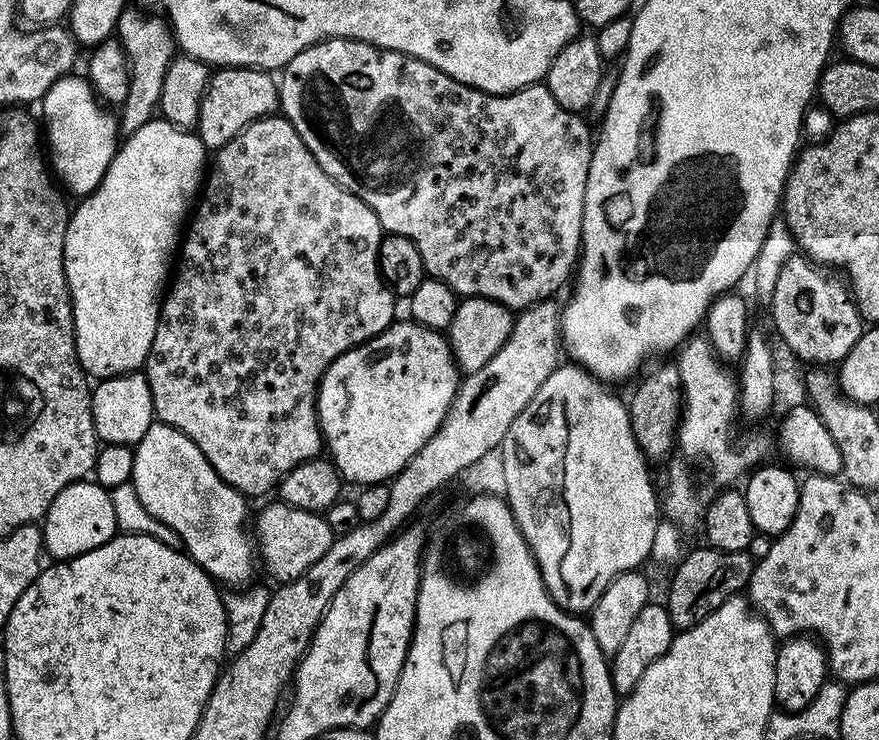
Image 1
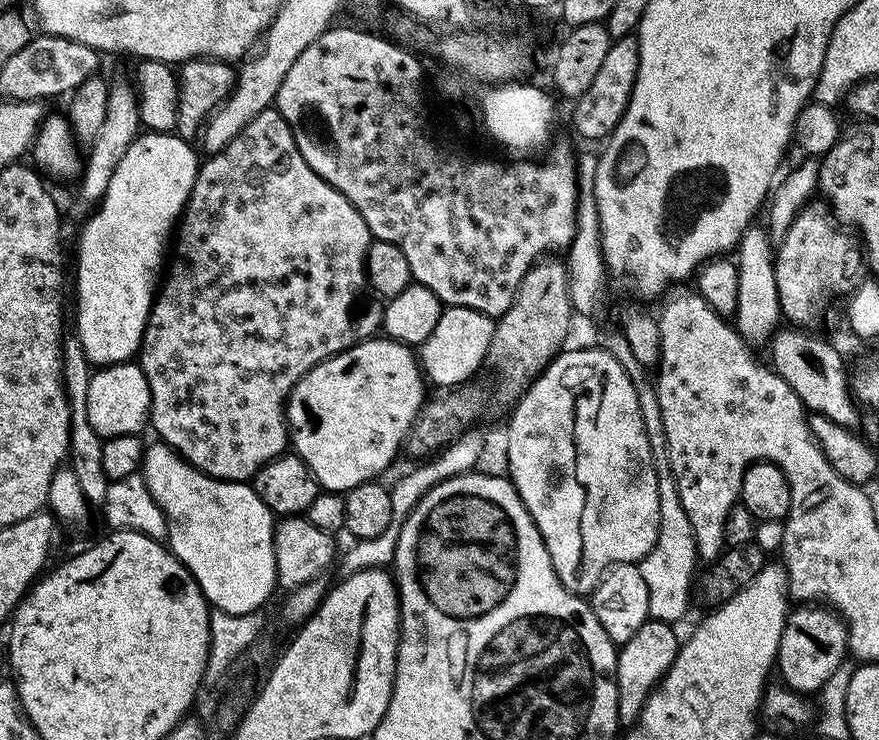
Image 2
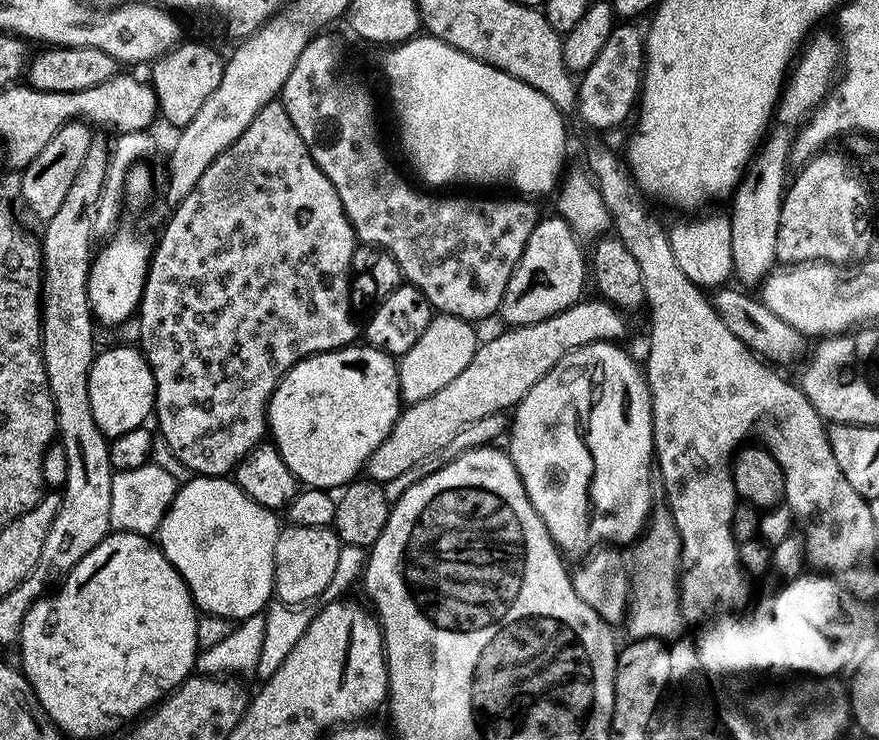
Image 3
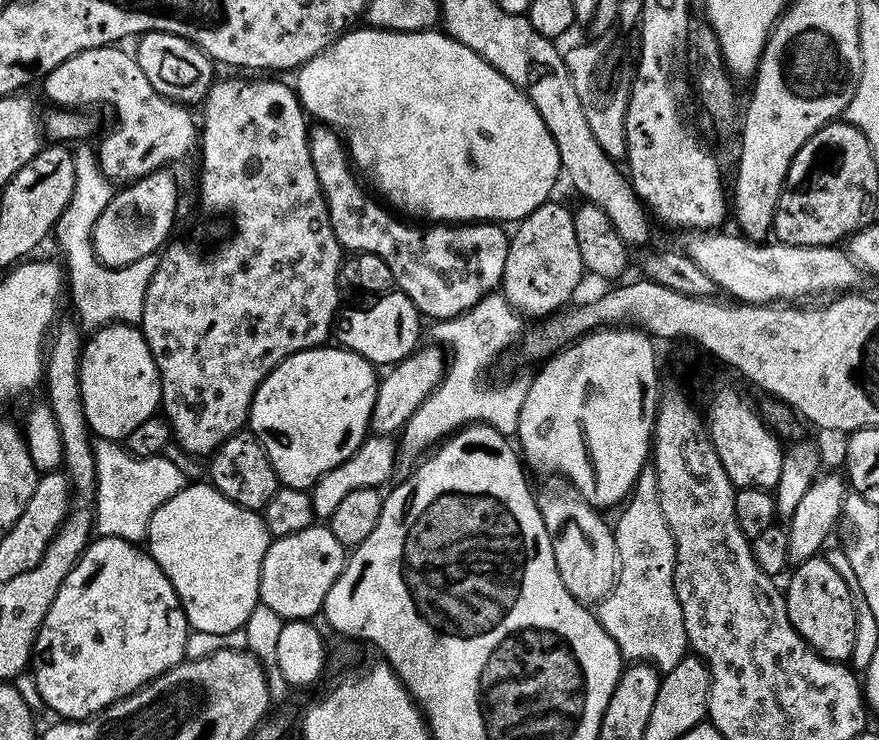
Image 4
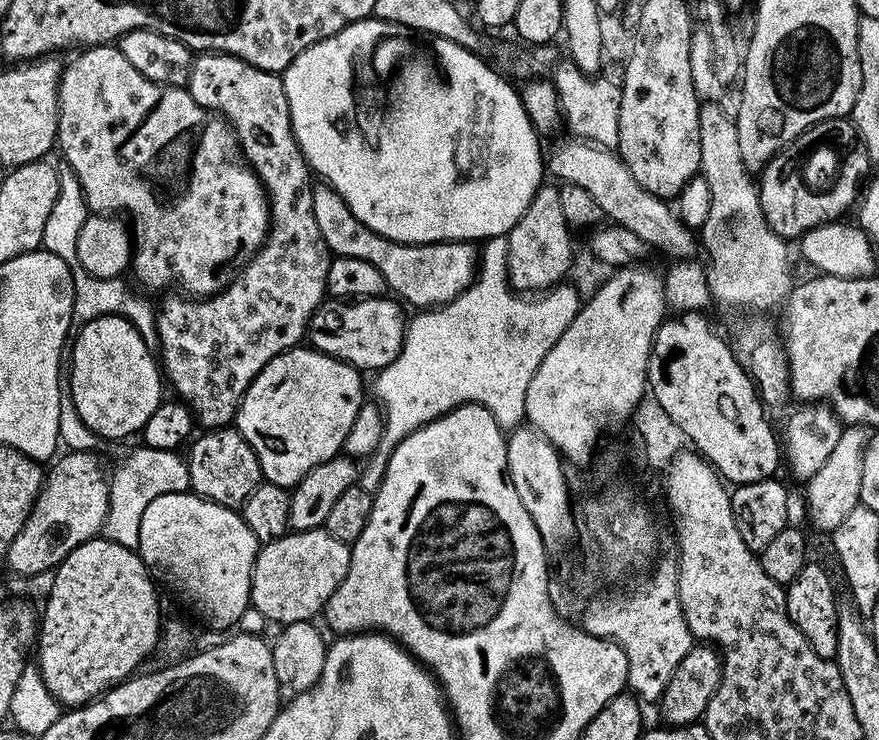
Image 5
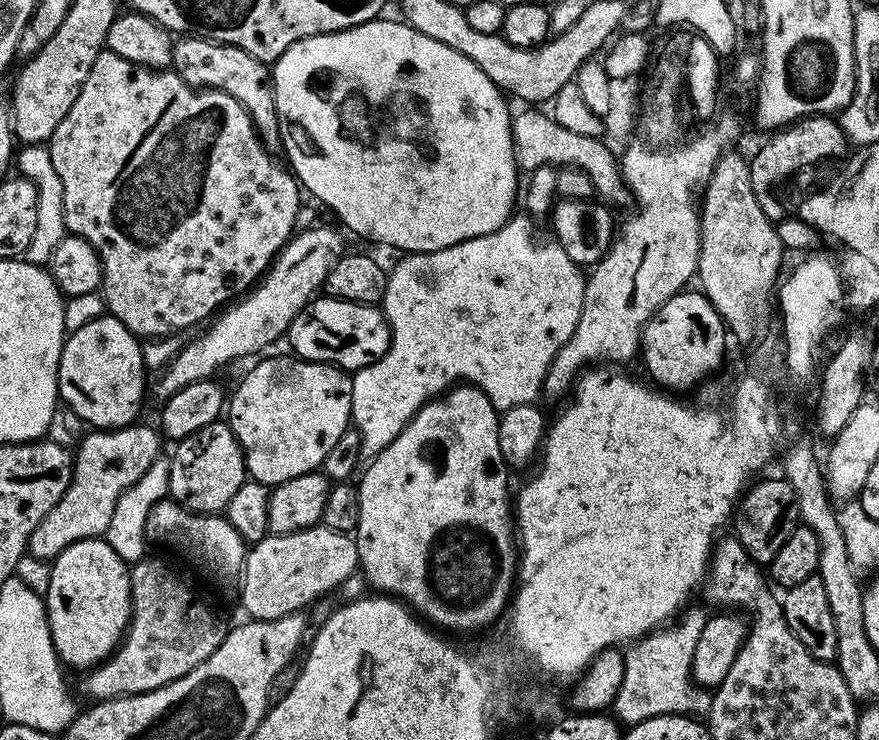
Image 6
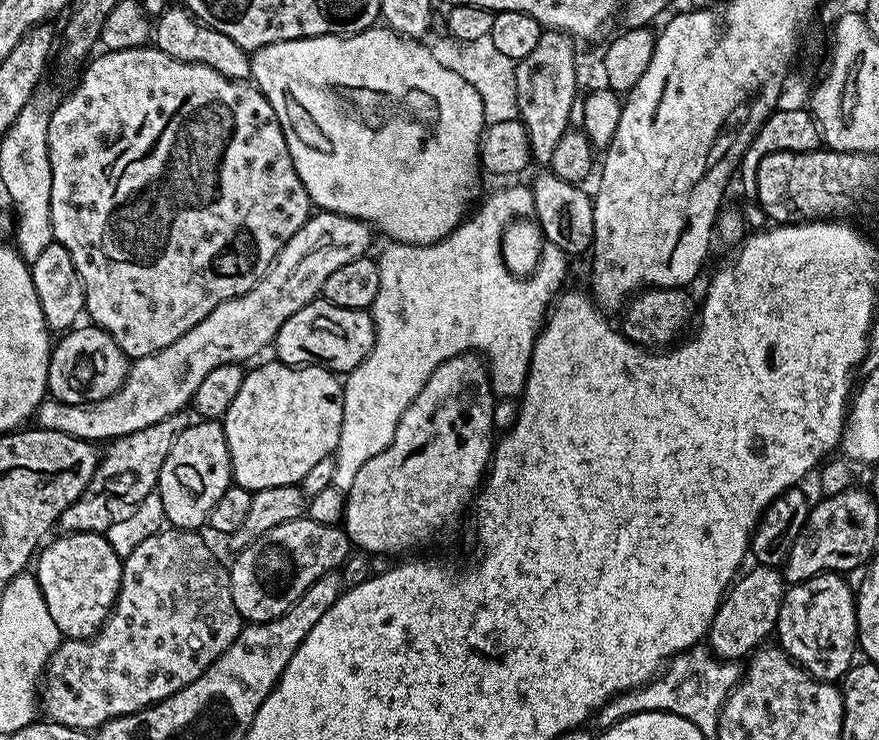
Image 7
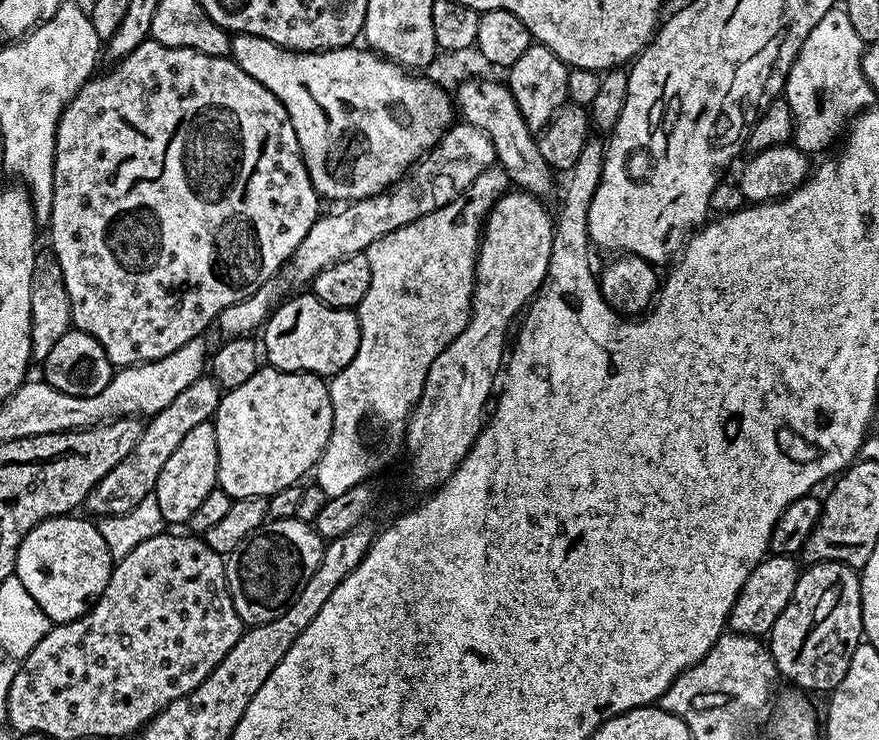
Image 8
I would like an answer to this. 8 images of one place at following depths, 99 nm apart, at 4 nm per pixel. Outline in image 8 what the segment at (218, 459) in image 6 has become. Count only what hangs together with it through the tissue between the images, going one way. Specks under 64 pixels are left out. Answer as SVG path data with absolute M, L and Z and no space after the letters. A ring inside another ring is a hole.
M212 420L202 422L182 438L182 443L170 454L166 466L162 466L162 474L158 474L154 495L158 498L158 507L162 510L165 525L187 525L190 514L198 510L198 505L210 494L210 490L218 487L218 434Z

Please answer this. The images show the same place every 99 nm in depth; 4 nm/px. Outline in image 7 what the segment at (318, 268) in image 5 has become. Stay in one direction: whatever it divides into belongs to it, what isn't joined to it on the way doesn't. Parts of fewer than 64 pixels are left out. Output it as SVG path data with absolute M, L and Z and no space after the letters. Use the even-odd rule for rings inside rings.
M169 6L160 13L154 24L154 44L170 54L170 58L191 64L205 64L218 70L218 74L228 80L247 81L252 74L252 58L245 48L238 46L234 38L226 38L226 34L203 24L183 6Z

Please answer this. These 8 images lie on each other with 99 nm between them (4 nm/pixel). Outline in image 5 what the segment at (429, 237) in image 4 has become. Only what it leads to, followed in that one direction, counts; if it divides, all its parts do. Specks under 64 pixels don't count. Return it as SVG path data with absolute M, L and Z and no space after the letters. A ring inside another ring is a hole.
M323 182L313 187L312 201L318 230L333 257L349 256L362 258L362 262L370 262L370 266L375 266L382 273L382 278L386 278L389 289L393 293L396 291L395 295L405 305L413 304L413 309L427 310L441 304L449 304L476 279L478 248L475 243L451 240L441 244L403 244L390 238L382 238L382 234L374 234L374 230L362 226L362 222L354 218L344 199Z

